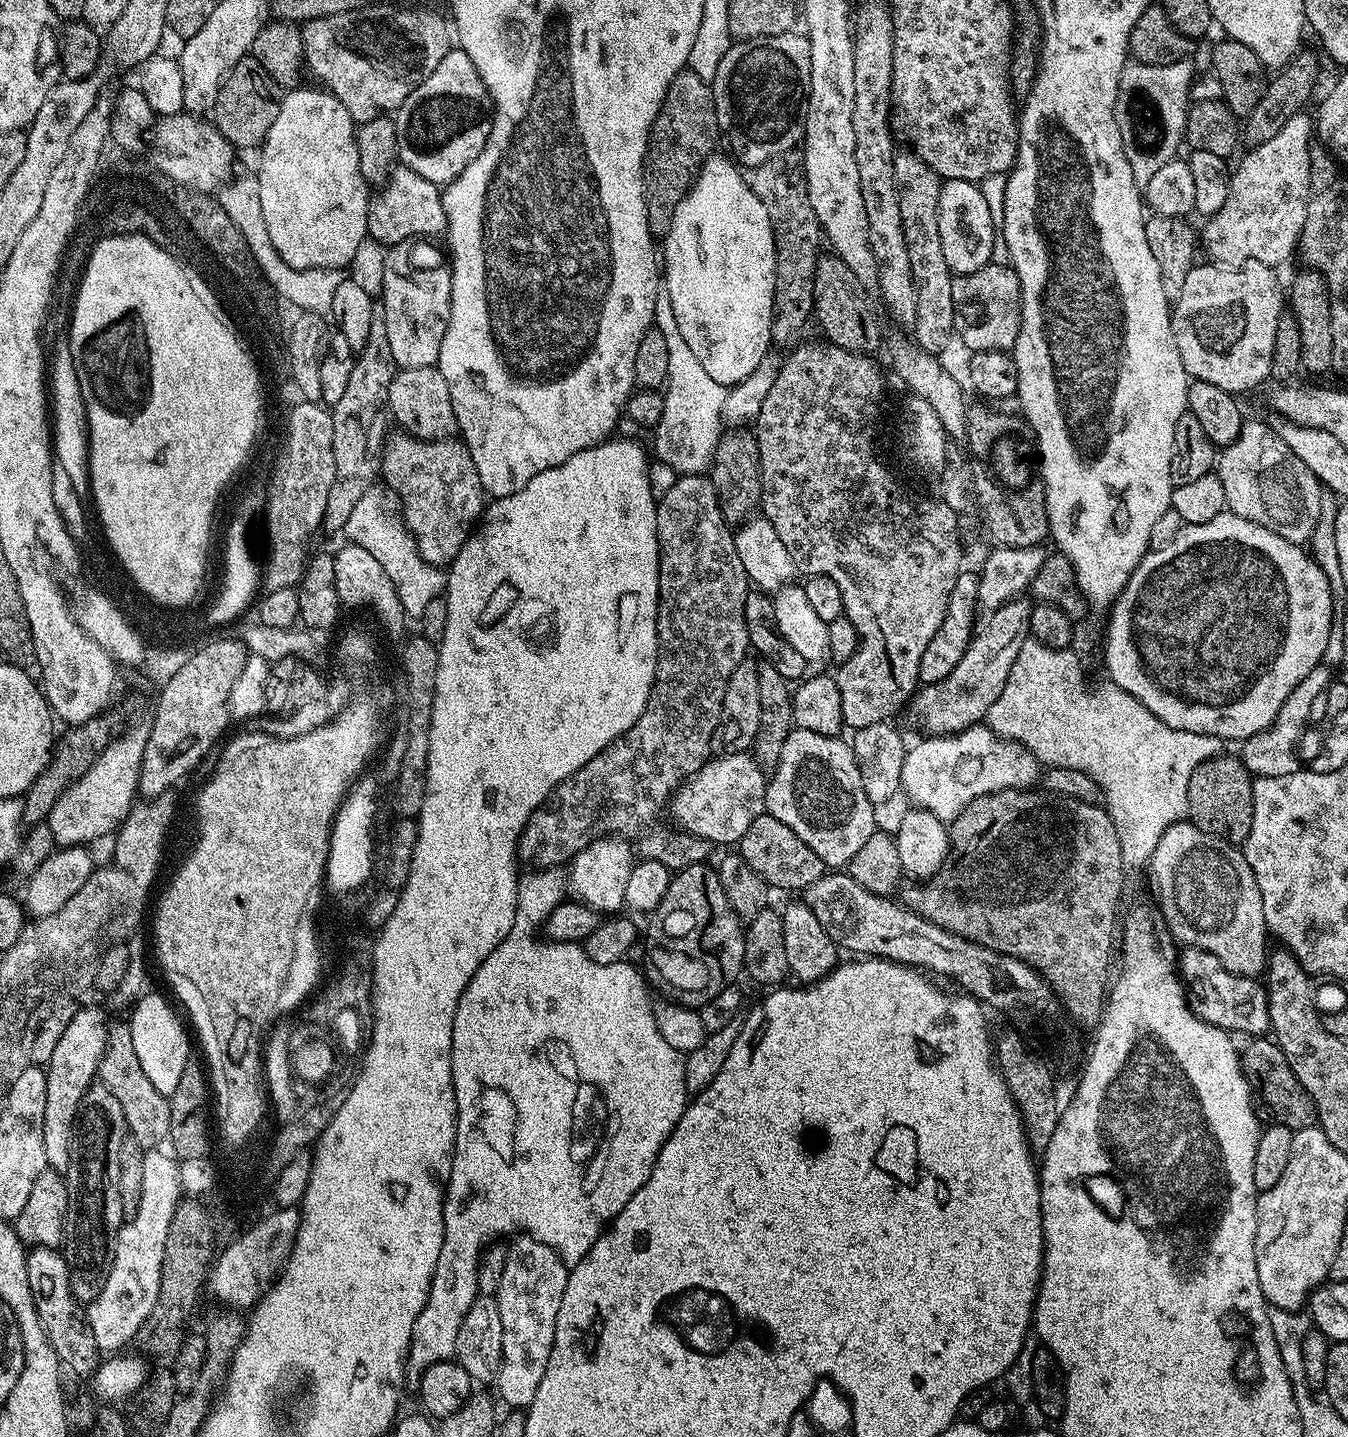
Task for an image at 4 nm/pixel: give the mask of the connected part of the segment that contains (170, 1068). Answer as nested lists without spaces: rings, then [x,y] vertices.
[[[156,990],[135,1001],[128,1025],[133,1039],[134,1052],[142,1070],[160,1093],[171,1096],[182,1078],[182,1071],[192,1058],[190,1040],[169,1002]]]

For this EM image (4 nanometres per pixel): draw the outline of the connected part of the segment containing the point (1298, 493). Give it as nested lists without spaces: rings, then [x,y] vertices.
[[[1252,419],[1245,422],[1238,438],[1234,438],[1232,444],[1219,453],[1218,475],[1225,490],[1227,511],[1260,524],[1271,532],[1277,532],[1282,538],[1286,538],[1286,542],[1307,545],[1307,540],[1321,527],[1318,522],[1322,503],[1320,480],[1314,474],[1310,474],[1310,466],[1306,466],[1302,458],[1293,454],[1290,446],[1286,446],[1286,442],[1282,442],[1282,438],[1276,435],[1271,427],[1267,428],[1266,425]]]

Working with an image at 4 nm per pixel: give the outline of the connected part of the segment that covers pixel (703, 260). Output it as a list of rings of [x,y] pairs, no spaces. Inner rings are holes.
[[[713,154],[705,160],[704,165],[696,174],[692,187],[688,189],[682,202],[678,202],[678,210],[674,210],[674,218],[670,222],[668,231],[662,237],[662,243],[664,243],[664,248],[662,244],[662,287],[670,294],[674,322],[678,322],[678,330],[682,334],[682,338],[686,338],[686,346],[690,346],[694,358],[698,358],[698,362],[702,362],[706,374],[710,374],[710,378],[714,378],[714,382],[725,386],[735,386],[742,383],[750,374],[754,374],[756,367],[764,361],[765,356],[769,355],[771,348],[768,347],[773,347],[774,344],[772,307],[776,293],[776,243],[770,226],[770,214],[766,214],[766,206],[762,206],[762,202],[758,202],[758,194],[754,194],[745,173],[727,155],[725,156]]]

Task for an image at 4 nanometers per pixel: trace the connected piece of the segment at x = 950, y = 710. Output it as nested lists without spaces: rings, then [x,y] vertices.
[[[1012,599],[989,611],[975,629],[972,643],[958,666],[954,666],[944,680],[923,685],[913,695],[906,712],[912,715],[913,722],[924,731],[925,737],[953,736],[987,717],[990,706],[994,706],[998,694],[1002,694],[1002,686],[1006,686],[1006,678],[1010,678],[1010,666],[1014,666],[1014,658],[1018,658],[1022,642],[1029,640],[1032,634],[1030,614],[1033,601],[1024,599]]]

